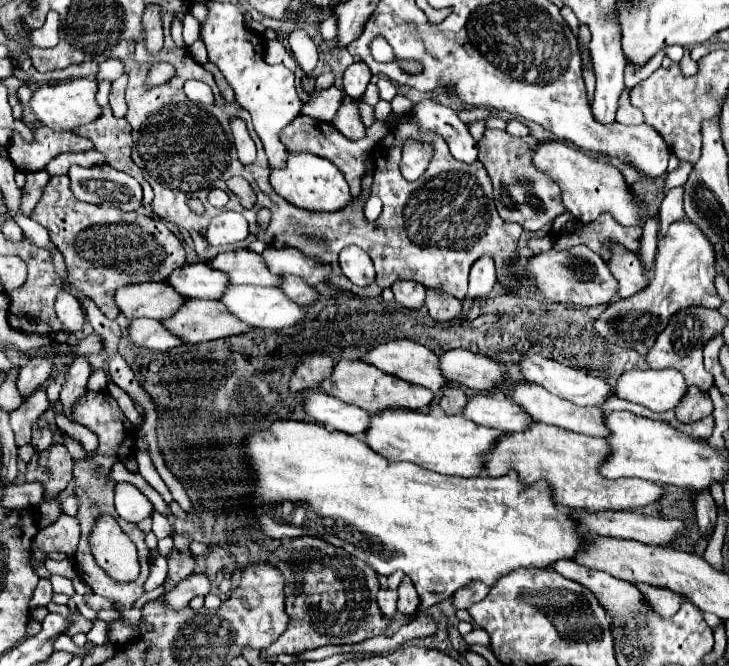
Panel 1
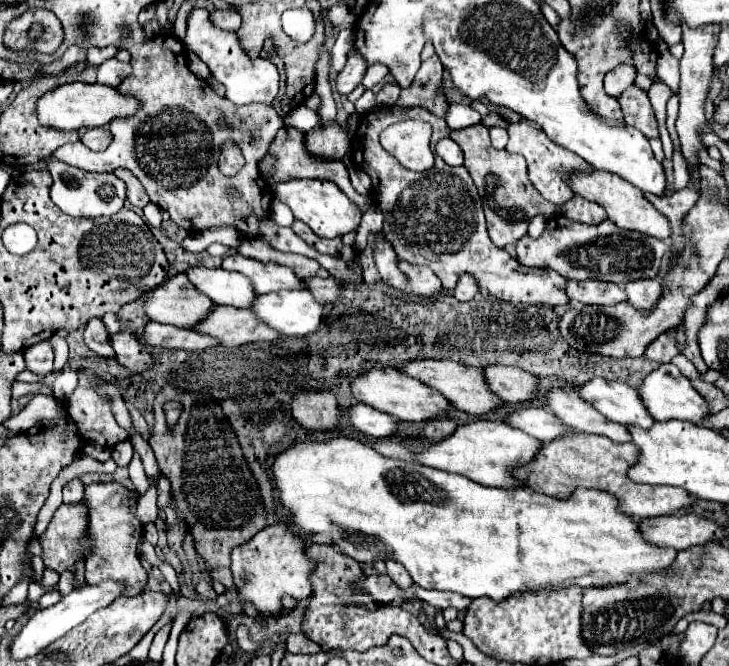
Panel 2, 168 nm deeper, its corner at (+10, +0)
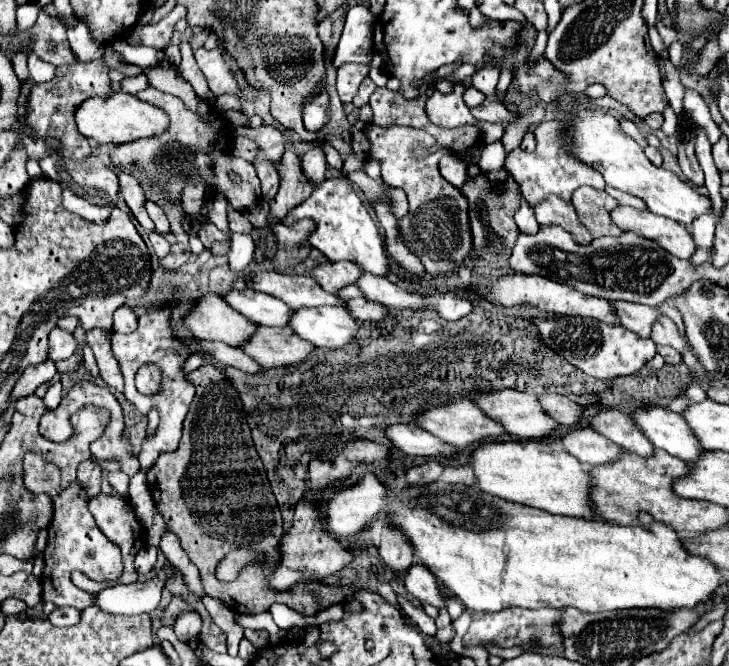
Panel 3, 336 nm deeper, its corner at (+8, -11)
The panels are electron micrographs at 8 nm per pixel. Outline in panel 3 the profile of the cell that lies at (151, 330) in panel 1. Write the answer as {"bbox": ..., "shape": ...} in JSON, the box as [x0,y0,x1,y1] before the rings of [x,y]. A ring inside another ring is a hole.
{"bbox":[200,340,262,374],"shape":[[[202,340],[202,346],[200,350],[212,358],[214,362],[220,362],[224,366],[234,366],[246,374],[256,374],[256,372],[262,372],[262,366],[256,364],[254,358],[250,358],[242,348],[234,348],[234,346],[228,346],[228,344],[222,344],[222,342],[208,342],[208,340]]]}

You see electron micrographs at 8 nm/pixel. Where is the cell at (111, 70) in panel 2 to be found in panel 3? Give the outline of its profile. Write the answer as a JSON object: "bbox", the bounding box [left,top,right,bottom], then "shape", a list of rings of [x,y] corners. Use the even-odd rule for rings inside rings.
{"bbox":[122,74,148,94],"shape":[[[138,74],[138,76],[122,80],[122,92],[128,92],[128,94],[138,94],[146,86],[148,86],[148,78],[144,74]]]}

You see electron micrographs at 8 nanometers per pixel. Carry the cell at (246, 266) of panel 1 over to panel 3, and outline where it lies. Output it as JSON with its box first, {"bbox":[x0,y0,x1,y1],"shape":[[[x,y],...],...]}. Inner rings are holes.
{"bbox":[246,272,346,310],"shape":[[[252,272],[252,278],[246,282],[248,288],[266,292],[270,296],[278,296],[284,300],[292,310],[298,308],[312,308],[312,306],[346,306],[346,300],[340,296],[328,294],[322,290],[320,284],[314,282],[310,276],[280,276],[280,272]]]}

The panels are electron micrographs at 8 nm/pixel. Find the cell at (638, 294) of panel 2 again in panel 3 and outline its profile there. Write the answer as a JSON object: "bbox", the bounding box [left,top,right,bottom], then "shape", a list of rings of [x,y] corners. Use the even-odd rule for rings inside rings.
{"bbox":[652,316,690,354],"shape":[[[660,316],[660,322],[654,324],[654,328],[652,328],[652,340],[656,344],[660,344],[660,346],[672,346],[680,354],[686,348],[690,348],[688,340],[680,336],[680,330],[676,328],[676,324],[670,318],[666,318],[666,316]]]}

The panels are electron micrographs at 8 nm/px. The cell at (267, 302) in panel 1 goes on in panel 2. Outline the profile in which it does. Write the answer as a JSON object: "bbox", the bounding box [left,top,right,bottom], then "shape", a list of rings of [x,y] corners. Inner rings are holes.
{"bbox":[248,289,322,337],"shape":[[[304,289],[254,295],[248,309],[274,331],[298,337],[316,331],[322,317],[322,305]]]}

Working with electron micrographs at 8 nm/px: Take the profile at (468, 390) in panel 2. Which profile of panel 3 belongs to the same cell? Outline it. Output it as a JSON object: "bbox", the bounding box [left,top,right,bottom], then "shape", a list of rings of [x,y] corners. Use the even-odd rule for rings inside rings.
{"bbox":[472,390,560,440],"shape":[[[496,390],[496,392],[490,392],[490,394],[472,396],[472,402],[478,404],[480,410],[488,412],[488,416],[492,414],[492,418],[500,420],[510,434],[520,436],[520,438],[526,438],[526,440],[548,438],[548,436],[552,436],[560,428],[560,422],[556,422],[542,408],[538,396],[534,396],[534,394],[524,394],[524,392],[514,392],[514,390]]]}

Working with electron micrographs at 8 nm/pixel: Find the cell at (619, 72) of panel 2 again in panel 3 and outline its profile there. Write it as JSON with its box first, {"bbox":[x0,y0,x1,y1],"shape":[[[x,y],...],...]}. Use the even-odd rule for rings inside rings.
{"bbox":[620,120,648,148],"shape":[[[622,120],[622,122],[620,122],[620,126],[622,126],[622,128],[624,128],[624,132],[626,132],[628,136],[632,136],[632,138],[642,146],[642,148],[646,148],[646,146],[648,146],[646,138],[642,136],[642,132],[638,130],[638,126],[636,126],[636,124],[632,124],[632,122],[628,122],[628,120]]]}

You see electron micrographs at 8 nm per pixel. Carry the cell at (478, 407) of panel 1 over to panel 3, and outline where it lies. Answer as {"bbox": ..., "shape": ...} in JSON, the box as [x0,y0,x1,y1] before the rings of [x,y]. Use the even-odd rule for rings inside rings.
{"bbox":[560,428,622,466],"shape":[[[576,428],[560,438],[566,452],[576,456],[584,466],[606,466],[620,458],[622,446],[604,438],[592,428]]]}

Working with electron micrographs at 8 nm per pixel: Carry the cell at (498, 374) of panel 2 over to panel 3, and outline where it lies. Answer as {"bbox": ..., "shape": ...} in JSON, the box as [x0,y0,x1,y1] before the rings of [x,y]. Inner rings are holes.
{"bbox":[538,394,584,428],"shape":[[[548,394],[548,396],[538,396],[544,408],[552,414],[552,418],[560,420],[562,426],[566,428],[578,428],[582,420],[584,408],[580,404],[574,404],[572,400],[558,396],[558,394]]]}

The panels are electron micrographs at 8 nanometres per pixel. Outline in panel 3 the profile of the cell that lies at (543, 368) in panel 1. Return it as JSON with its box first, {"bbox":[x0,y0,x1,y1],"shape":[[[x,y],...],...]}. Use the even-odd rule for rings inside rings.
{"bbox":[632,406,704,462],"shape":[[[636,406],[632,408],[632,414],[638,428],[652,440],[656,448],[666,450],[668,454],[686,462],[696,462],[702,456],[704,446],[690,430],[684,416],[662,406]]]}

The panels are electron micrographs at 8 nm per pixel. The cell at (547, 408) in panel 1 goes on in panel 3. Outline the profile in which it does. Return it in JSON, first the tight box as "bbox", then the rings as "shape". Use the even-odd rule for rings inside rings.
{"bbox":[592,408,654,456],"shape":[[[616,408],[600,410],[592,420],[592,428],[602,436],[608,436],[612,442],[620,444],[626,452],[636,452],[638,456],[654,454],[652,442],[634,424],[632,414],[626,414]]]}

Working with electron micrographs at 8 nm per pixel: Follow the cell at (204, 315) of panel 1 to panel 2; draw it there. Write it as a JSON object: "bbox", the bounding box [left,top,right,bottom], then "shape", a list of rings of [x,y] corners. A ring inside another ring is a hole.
{"bbox":[192,305,280,347],"shape":[[[214,305],[192,329],[200,335],[214,337],[222,347],[236,347],[250,341],[272,341],[280,335],[268,325],[262,325],[248,309],[224,305]]]}

